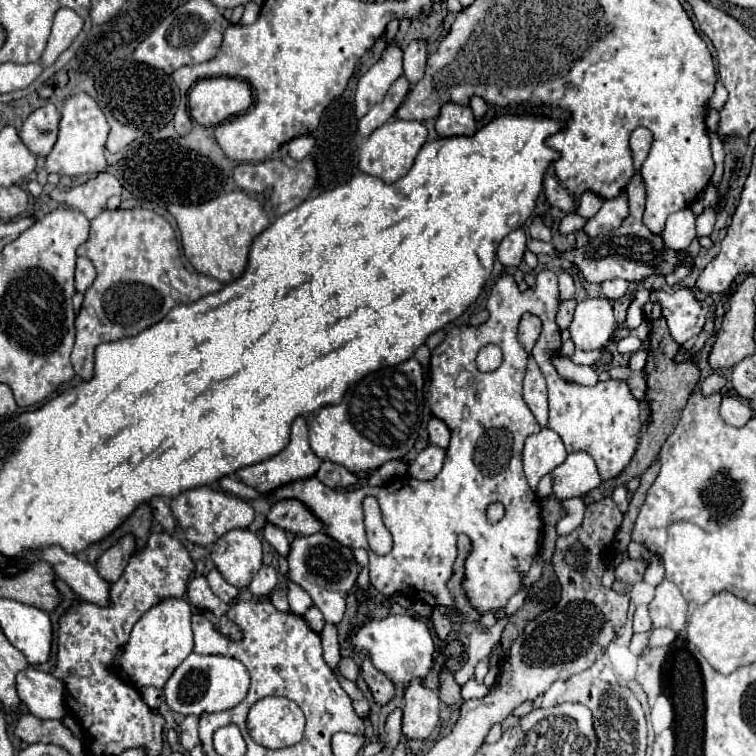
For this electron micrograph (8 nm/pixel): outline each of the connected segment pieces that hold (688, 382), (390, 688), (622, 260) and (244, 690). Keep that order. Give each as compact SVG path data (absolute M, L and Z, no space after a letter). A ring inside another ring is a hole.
M658 319L658 321L652 321L650 323L652 329L650 329L650 357L648 357L648 363L646 363L646 377L648 377L648 393L646 397L650 399L650 409L652 409L652 423L648 423L648 429L646 429L646 435L640 439L640 445L638 445L638 451L636 455L632 457L630 465L622 471L622 475L610 479L610 481L604 481L600 487L596 487L594 491L590 491L584 501L586 503L592 503L592 501L598 501L602 497L608 497L620 483L626 485L632 477L640 477L658 457L664 441L668 439L668 435L674 431L676 423L678 423L678 417L680 417L680 411L684 409L688 397L694 393L696 389L696 383L700 381L700 369L694 361L694 353L688 351L688 359L684 359L684 363L672 363L672 355L676 355L676 351L680 351L680 345L672 339L670 331L668 331L668 325L664 323L664 319Z
M368 657L362 663L362 677L364 677L364 681L366 681L368 689L372 691L372 697L378 705L386 705L394 697L394 683L384 673L374 669L374 665L370 663Z
M638 127L632 137L630 137L630 147L634 153L634 175L628 181L628 199L630 199L630 215L624 219L624 223L604 235L598 235L594 239L588 239L588 243L584 247L576 247L572 251L566 253L566 259L576 263L576 267L582 271L582 275L586 277L586 281L592 283L604 283L610 279L626 279L626 281L640 281L644 277L650 275L668 275L670 271L674 271L674 267L678 263L688 263L692 265L692 259L684 259L678 261L676 251L664 247L662 237L660 235L652 235L650 229L642 223L642 211L644 211L644 203L646 203L646 187L640 175L640 163L644 161L648 149L652 143L652 133L646 127Z
M190 653L170 675L164 685L164 697L172 711L180 715L202 715L202 713L220 713L236 707L244 695L248 695L250 675L244 663L234 657L224 655L200 655Z

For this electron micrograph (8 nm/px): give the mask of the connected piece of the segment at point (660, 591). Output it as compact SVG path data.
M662 581L656 587L656 595L650 603L650 617L654 627L670 627L682 631L686 625L688 603L682 597L680 589L672 581Z

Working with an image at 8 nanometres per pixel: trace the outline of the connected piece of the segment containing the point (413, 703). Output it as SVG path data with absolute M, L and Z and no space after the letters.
M412 679L404 695L402 733L408 739L424 741L438 725L438 693L422 687L420 679Z

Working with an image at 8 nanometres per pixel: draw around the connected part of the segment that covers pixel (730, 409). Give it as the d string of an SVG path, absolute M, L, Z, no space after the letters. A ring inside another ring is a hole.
M724 397L722 405L720 405L720 415L728 425L744 427L744 423L748 423L748 419L752 419L752 409L746 399Z

